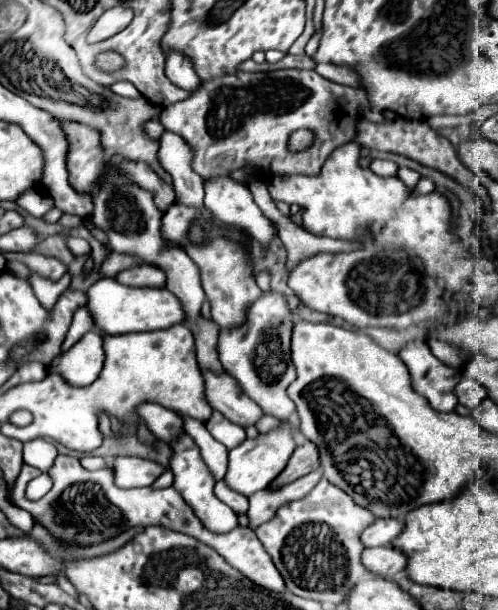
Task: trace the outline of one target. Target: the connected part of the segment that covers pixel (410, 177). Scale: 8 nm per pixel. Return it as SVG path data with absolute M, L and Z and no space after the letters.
M399 168L397 178L401 178L405 182L405 186L409 186L409 188L415 188L415 184L419 182L419 174L413 170L407 170L407 168Z

